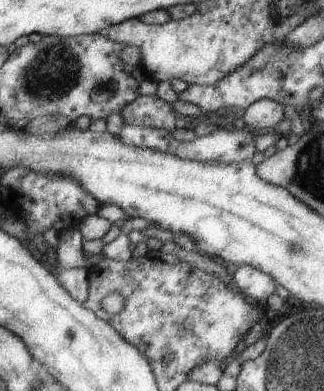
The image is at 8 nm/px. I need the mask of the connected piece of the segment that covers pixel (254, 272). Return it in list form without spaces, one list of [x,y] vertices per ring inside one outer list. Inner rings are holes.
[[[248,265],[239,266],[233,279],[248,300],[267,300],[270,294],[274,294],[277,284],[272,276]]]

